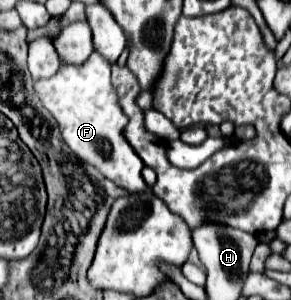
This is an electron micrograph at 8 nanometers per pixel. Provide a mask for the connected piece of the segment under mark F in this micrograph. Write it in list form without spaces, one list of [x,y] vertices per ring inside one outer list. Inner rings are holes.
[[[93,51],[83,65],[61,63],[53,77],[39,79],[33,87],[41,105],[55,117],[63,141],[83,163],[99,169],[99,173],[129,193],[149,189],[141,177],[143,161],[125,139],[123,129],[129,117],[125,117],[119,105],[117,91],[111,83],[111,63],[103,55]]]

